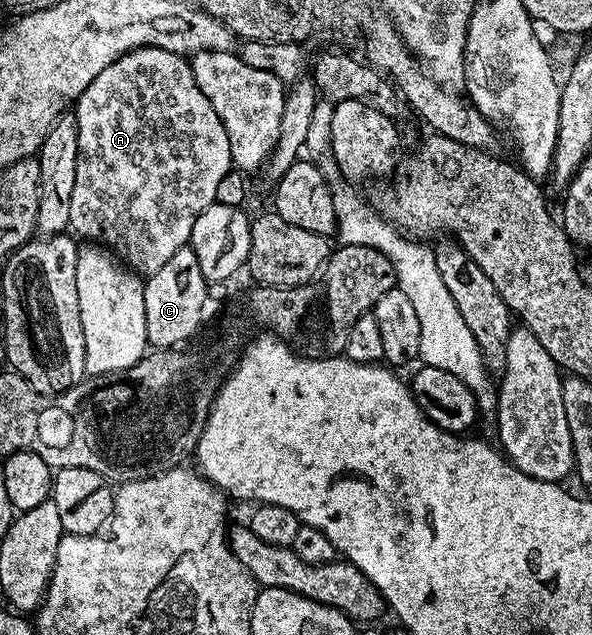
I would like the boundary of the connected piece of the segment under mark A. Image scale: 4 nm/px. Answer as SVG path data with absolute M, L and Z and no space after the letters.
M141 46L139 49L133 49L119 60L115 60L114 64L109 64L77 98L73 113L79 128L79 150L75 168L75 185L71 197L71 214L69 214L70 231L84 241L111 249L114 255L129 266L134 273L145 278L154 275L160 268L163 268L164 264L167 264L179 248L188 245L195 220L216 201L215 193L220 181L233 168L230 140L227 138L226 128L223 127L211 102L195 83L190 61L184 55L167 52L166 49L157 49L154 46Z

